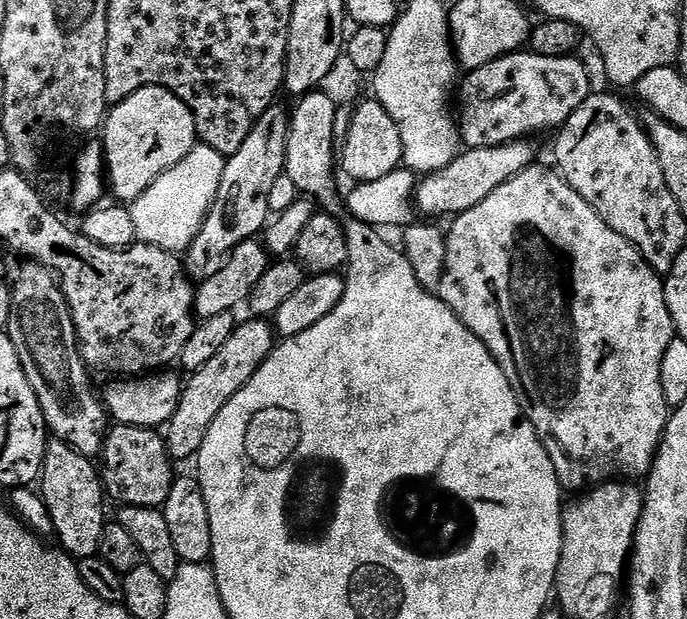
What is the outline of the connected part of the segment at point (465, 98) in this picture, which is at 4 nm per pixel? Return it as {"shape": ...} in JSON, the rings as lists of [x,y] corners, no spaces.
{"shape":[[[521,50],[519,52],[512,53],[511,56],[504,56],[501,60],[495,60],[490,62],[486,66],[482,66],[478,70],[467,73],[463,77],[462,83],[458,88],[458,96],[460,92],[460,112],[458,108],[458,136],[463,143],[469,148],[481,148],[482,146],[502,146],[506,142],[511,140],[523,140],[525,138],[535,137],[535,132],[548,132],[553,130],[559,130],[560,127],[570,118],[570,114],[574,114],[574,110],[578,110],[578,106],[582,106],[582,102],[586,102],[586,98],[593,91],[594,85],[592,80],[588,77],[588,68],[582,61],[576,60],[577,58],[569,58],[563,56],[562,58],[542,58],[536,52],[531,50]]]}

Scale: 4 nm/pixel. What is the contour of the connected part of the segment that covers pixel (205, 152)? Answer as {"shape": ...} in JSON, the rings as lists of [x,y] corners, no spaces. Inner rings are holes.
{"shape":[[[197,143],[185,160],[163,172],[138,199],[131,201],[137,241],[153,244],[167,252],[187,253],[218,194],[225,159],[218,150],[210,150],[210,146]]]}

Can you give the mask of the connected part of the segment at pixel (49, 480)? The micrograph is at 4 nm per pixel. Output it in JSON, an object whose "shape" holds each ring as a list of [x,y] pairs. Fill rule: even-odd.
{"shape":[[[49,439],[44,455],[44,469],[41,470],[38,481],[38,491],[46,502],[46,510],[50,510],[52,531],[55,539],[60,539],[59,547],[77,562],[85,562],[84,560],[90,559],[91,556],[95,557],[100,551],[106,523],[106,493],[97,465],[66,442]]]}

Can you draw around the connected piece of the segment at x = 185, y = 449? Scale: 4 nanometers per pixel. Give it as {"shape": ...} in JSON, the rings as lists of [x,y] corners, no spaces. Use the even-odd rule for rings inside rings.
{"shape":[[[248,318],[248,321],[237,323],[234,334],[218,350],[216,357],[211,362],[206,362],[202,370],[191,373],[183,381],[180,390],[180,401],[173,416],[166,423],[166,439],[168,442],[168,453],[172,455],[173,461],[191,461],[200,453],[202,442],[206,442],[206,434],[209,426],[218,418],[222,406],[254,378],[254,374],[266,362],[266,358],[272,353],[278,343],[278,337],[273,325],[264,318]]]}

